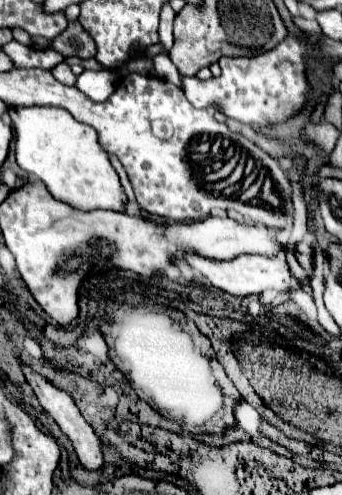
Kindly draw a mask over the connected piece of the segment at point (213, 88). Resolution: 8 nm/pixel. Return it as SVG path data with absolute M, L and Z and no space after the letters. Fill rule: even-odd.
M287 35L273 51L259 53L255 57L223 57L221 59L221 77L201 81L197 77L181 77L181 89L187 101L199 109L207 109L217 103L221 111L241 123L251 123L263 127L267 123L279 123L295 115L307 97L307 79L305 79L305 43L301 39Z

